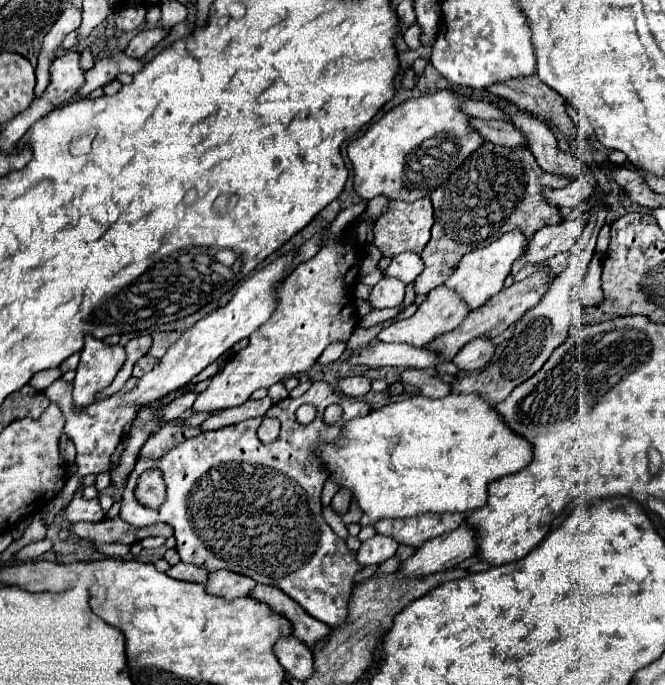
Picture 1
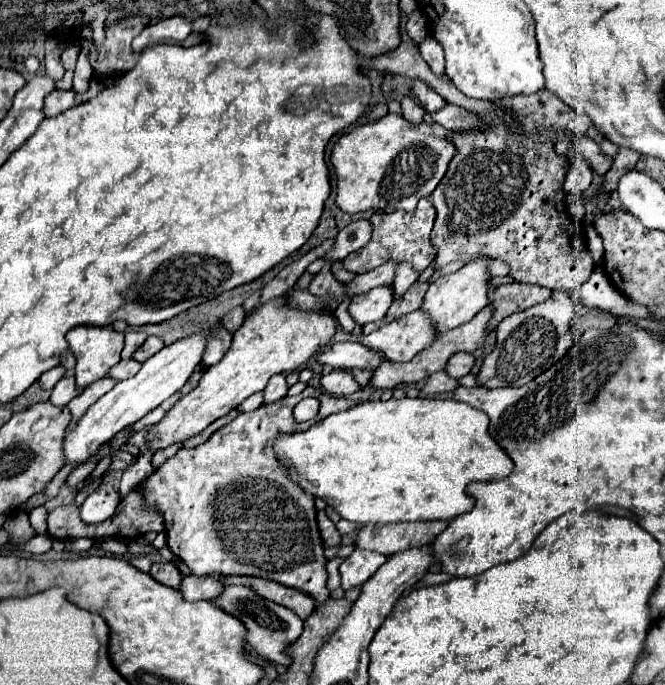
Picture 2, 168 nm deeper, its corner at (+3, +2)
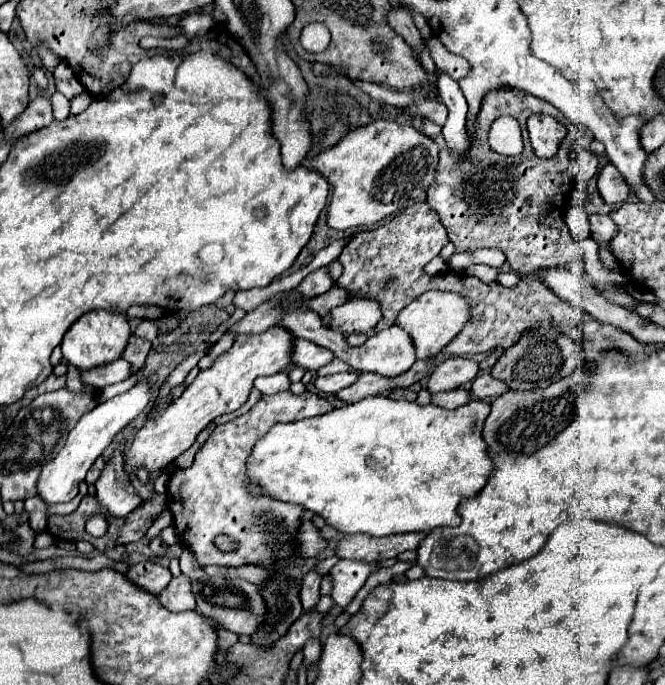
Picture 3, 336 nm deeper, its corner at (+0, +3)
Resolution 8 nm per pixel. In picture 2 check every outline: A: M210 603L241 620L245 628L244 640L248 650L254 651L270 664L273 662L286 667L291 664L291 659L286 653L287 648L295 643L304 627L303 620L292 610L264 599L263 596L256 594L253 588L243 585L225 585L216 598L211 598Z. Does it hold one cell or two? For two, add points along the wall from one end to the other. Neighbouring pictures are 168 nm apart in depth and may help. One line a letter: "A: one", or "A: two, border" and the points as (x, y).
A: one

